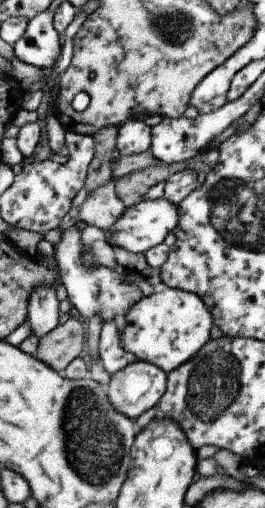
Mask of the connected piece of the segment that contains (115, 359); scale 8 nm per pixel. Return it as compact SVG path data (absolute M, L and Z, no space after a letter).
M115 320L104 321L100 333L98 353L105 369L111 376L128 364L125 358L126 351L119 345L119 338Z

